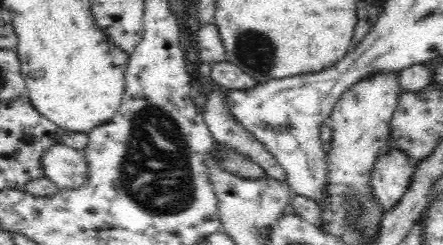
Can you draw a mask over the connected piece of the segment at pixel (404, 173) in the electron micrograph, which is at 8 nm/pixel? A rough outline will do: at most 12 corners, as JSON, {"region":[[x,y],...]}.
{"region":[[398,147],[379,155],[370,184],[389,211],[409,187],[410,157]]}

